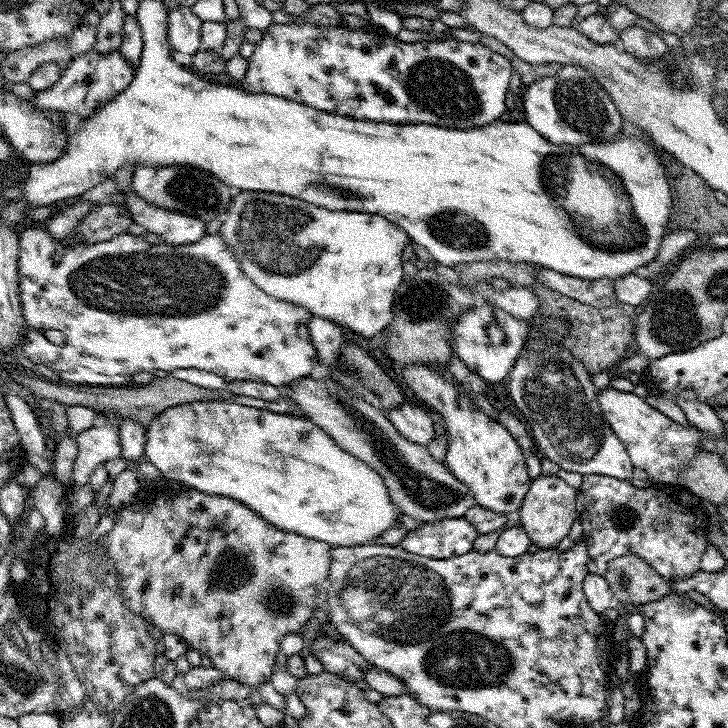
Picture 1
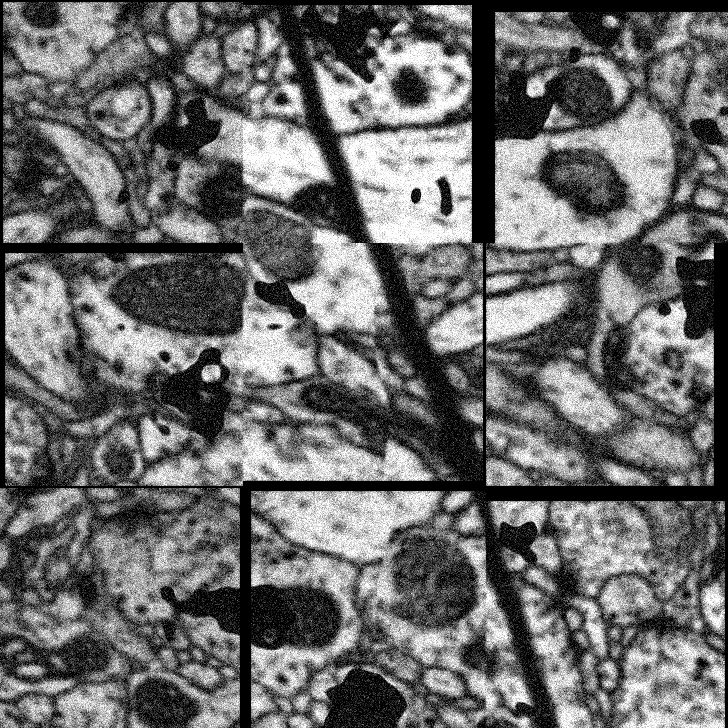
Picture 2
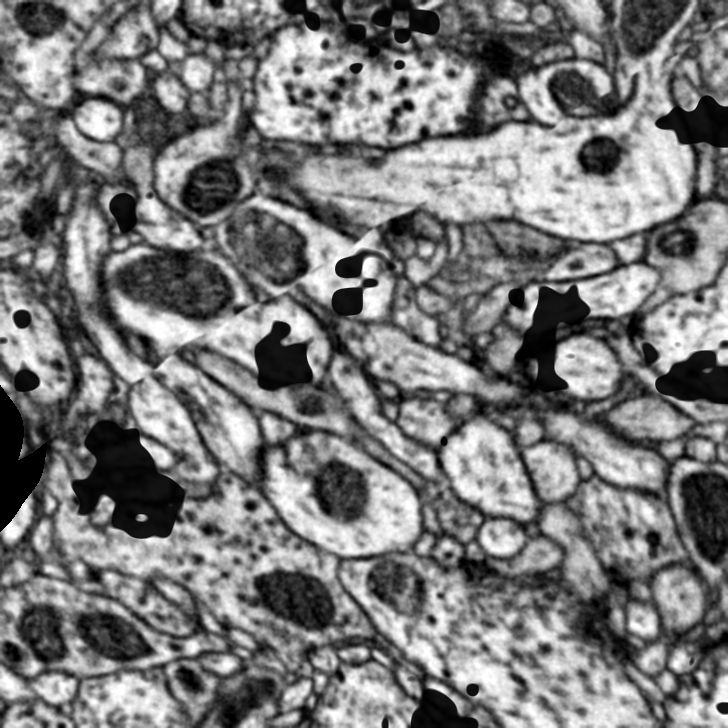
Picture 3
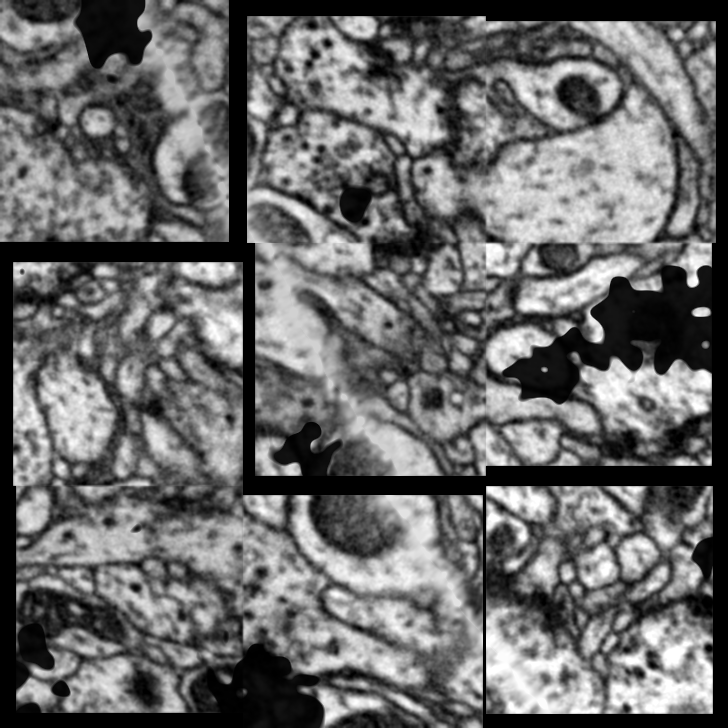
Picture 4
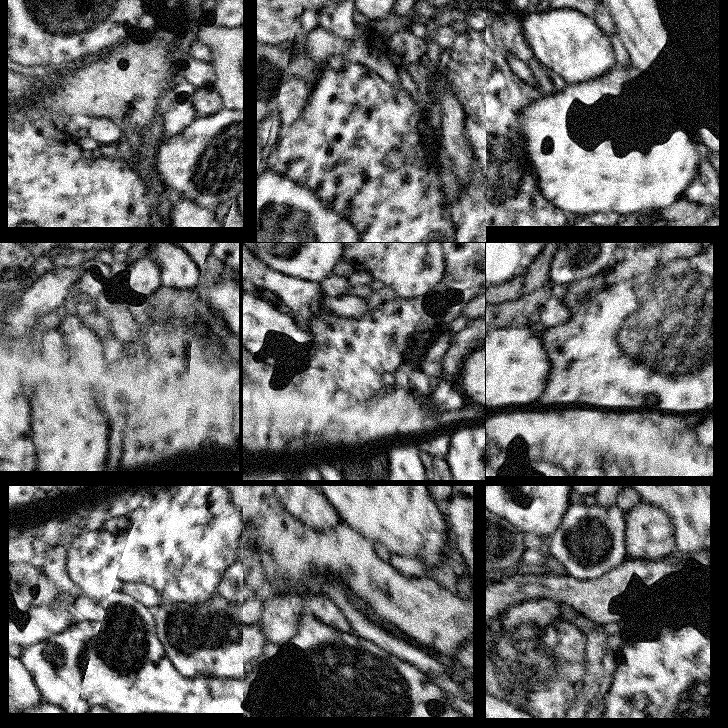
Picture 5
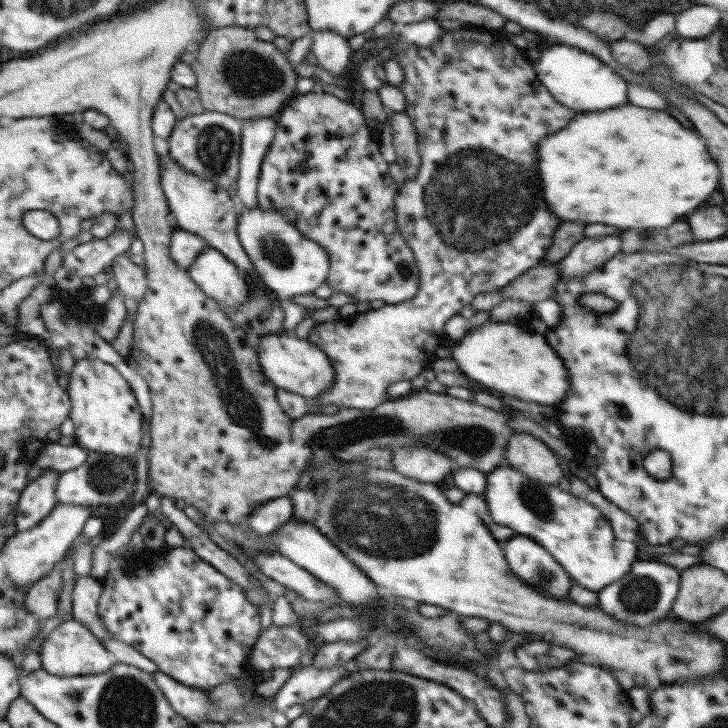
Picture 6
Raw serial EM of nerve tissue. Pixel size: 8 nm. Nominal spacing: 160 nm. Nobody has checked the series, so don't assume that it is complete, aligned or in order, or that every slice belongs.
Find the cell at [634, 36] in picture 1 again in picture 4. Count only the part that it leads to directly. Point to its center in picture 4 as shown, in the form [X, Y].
[682, 226]

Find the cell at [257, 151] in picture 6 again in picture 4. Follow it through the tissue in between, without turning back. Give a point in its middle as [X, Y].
[263, 103]

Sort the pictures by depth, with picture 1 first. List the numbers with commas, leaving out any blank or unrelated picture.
1, 2, 3, 4, 5, 6

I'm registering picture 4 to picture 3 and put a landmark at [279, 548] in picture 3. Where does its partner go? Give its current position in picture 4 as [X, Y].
[268, 567]

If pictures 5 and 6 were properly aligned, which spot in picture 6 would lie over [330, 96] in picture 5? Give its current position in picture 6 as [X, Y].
[291, 122]

